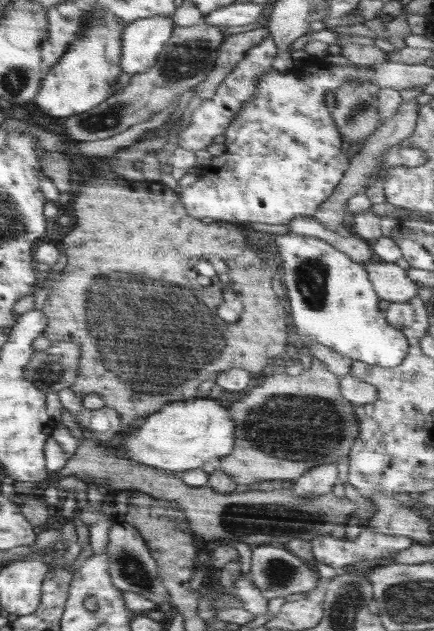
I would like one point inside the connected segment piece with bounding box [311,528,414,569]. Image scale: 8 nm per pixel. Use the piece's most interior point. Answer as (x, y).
(338, 553)

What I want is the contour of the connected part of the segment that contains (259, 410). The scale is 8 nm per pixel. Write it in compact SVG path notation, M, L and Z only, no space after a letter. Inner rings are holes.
M313 360L312 367L305 370L302 376L282 375L282 378L274 378L274 374L270 375L260 386L250 390L248 396L243 394L230 406L229 412L235 426L234 446L232 452L215 461L215 465L218 470L231 476L239 487L262 480L293 481L314 466L337 465L344 456L348 458L352 444L360 436L360 425L354 408L341 396L338 376L328 371L320 360Z

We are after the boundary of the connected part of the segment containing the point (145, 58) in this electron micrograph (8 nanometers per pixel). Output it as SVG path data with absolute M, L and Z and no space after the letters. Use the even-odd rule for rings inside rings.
M155 16L127 23L122 30L120 70L130 76L148 70L161 54L174 26L172 16Z

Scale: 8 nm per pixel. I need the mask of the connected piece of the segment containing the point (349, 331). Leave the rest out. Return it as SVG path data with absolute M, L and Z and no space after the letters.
M292 232L273 234L272 241L280 250L282 261L279 276L288 296L292 326L305 349L312 345L323 345L334 353L359 361L379 370L399 366L408 351L407 339L388 322L385 312L378 307L381 298L374 291L364 265L354 262L347 254L336 250L320 238L300 236Z

